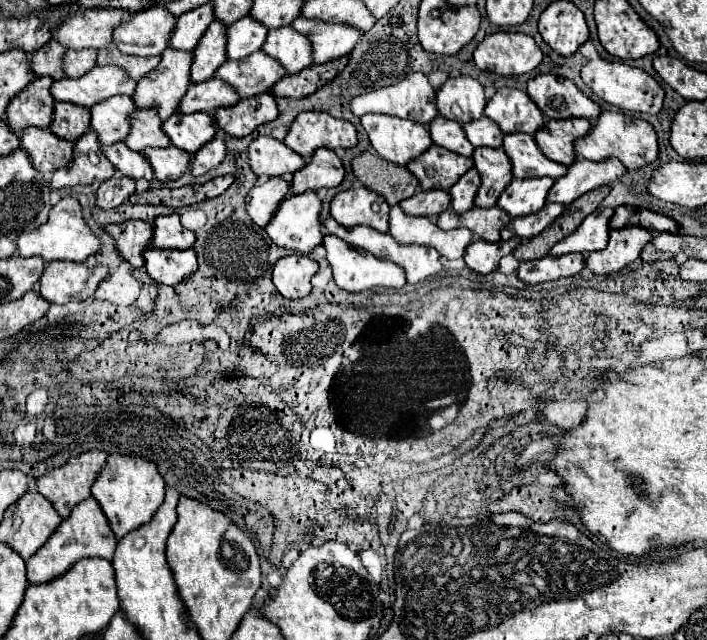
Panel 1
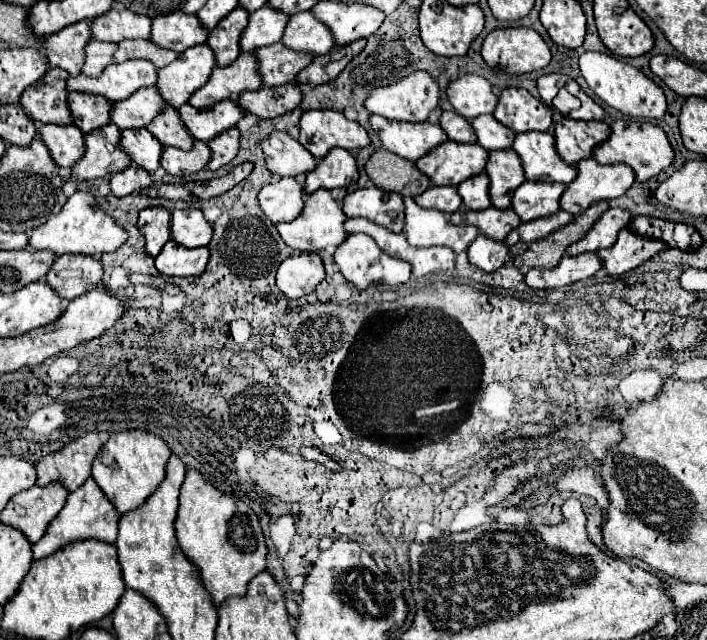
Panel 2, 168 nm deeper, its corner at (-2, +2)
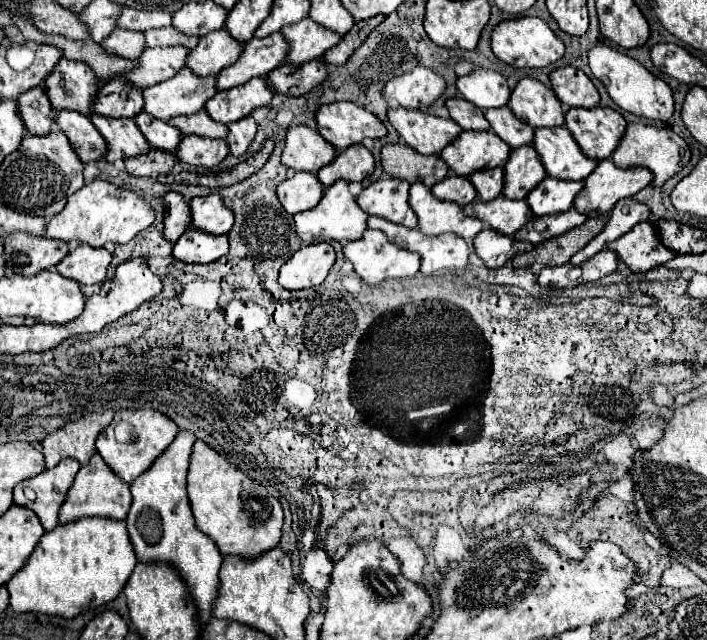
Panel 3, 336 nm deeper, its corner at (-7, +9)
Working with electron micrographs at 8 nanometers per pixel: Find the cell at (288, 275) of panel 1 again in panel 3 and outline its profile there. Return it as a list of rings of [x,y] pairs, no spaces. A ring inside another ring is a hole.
[[[318,242],[300,248],[280,268],[280,286],[286,290],[302,290],[320,286],[336,260],[334,248],[328,242]]]

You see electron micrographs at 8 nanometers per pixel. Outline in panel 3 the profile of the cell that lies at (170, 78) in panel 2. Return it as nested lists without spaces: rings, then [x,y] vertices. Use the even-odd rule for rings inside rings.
[[[222,28],[200,38],[198,46],[188,56],[186,66],[190,66],[190,70],[198,76],[218,74],[226,66],[234,64],[242,50],[244,44],[240,44],[236,38],[228,34],[226,28]]]

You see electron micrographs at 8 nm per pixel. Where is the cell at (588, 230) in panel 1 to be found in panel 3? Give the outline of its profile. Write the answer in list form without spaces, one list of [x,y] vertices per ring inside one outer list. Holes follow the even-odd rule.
[[[634,198],[620,200],[614,206],[614,210],[610,214],[610,220],[604,226],[604,230],[594,240],[590,240],[590,244],[586,244],[586,248],[582,248],[578,254],[574,254],[572,260],[570,260],[570,264],[582,264],[582,262],[586,262],[590,256],[598,254],[608,242],[620,238],[622,234],[630,232],[636,224],[640,224],[640,222],[644,222],[648,218],[650,218],[650,208],[646,204],[640,204]]]

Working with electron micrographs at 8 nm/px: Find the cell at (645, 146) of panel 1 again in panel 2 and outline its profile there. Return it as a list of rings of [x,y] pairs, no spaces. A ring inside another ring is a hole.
[[[617,119],[611,123],[611,135],[593,149],[593,159],[599,161],[601,165],[627,163],[629,167],[633,167],[635,177],[639,181],[647,181],[649,177],[661,173],[663,169],[667,169],[673,163],[673,149],[661,127],[657,127],[649,121]]]

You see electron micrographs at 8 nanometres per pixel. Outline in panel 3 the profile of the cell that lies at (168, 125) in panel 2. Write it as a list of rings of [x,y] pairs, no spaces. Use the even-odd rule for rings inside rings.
[[[206,110],[190,116],[174,116],[168,120],[170,124],[176,124],[184,136],[196,134],[196,136],[208,136],[208,138],[226,138],[228,126],[214,122]]]

